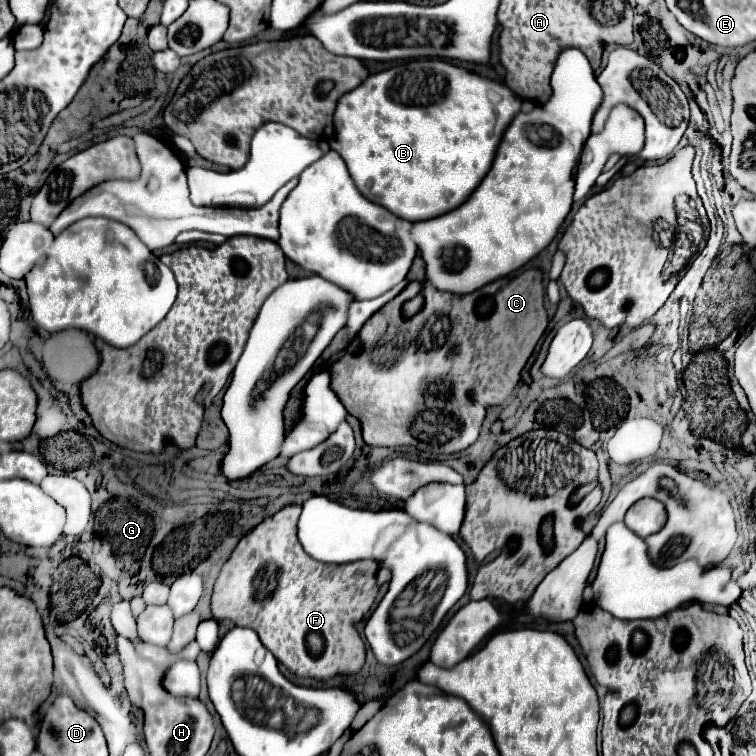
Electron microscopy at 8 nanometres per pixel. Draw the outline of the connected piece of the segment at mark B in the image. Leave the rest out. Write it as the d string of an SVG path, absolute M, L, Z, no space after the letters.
M431 58L431 60L411 60L411 62L405 62L405 64L399 64L399 66L393 66L389 70L383 70L383 72L377 72L377 74L371 74L361 86L357 86L355 90L343 94L337 102L337 110L333 115L334 134L328 140L331 150L339 152L339 156L345 160L347 168L349 168L349 174L357 186L357 190L371 202L387 208L389 212L393 212L395 216L403 218L403 220L409 220L409 222L423 222L423 220L431 220L431 218L437 218L437 216L443 216L455 208L459 208L463 204L463 200L467 200L473 190L481 184L481 180L485 178L485 174L489 172L491 164L493 164L493 158L495 158L495 152L497 152L497 146L503 138L503 132L505 128L511 124L511 120L515 118L515 114L519 112L521 108L521 100L505 86L505 84L499 84L491 78L485 78L485 76L479 76L479 74L473 74L473 72L467 72L465 68L459 68L459 66L453 66L445 60L437 60L437 58Z

